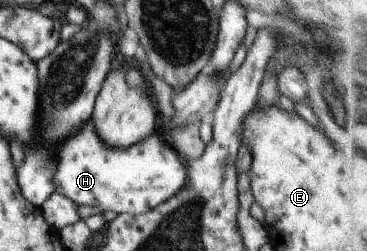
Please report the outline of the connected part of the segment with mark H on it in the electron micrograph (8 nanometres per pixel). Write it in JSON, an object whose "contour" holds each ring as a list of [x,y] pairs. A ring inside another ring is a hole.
{"contour":[[[91,123],[63,143],[57,145],[57,167],[53,175],[55,192],[75,205],[98,207],[101,214],[113,211],[117,215],[141,215],[173,197],[187,185],[187,164],[169,140],[165,143],[151,135],[129,147],[127,151],[107,149],[99,143]]]}

